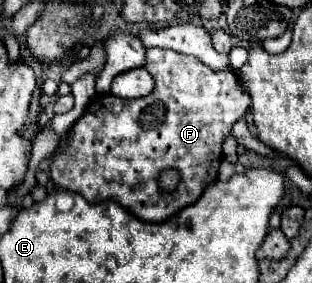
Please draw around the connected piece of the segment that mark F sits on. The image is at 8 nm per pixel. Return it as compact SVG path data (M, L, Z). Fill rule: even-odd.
M147 49L145 69L155 79L155 89L147 97L119 99L111 93L95 93L91 97L85 113L73 123L67 145L57 149L51 157L51 179L57 187L83 195L89 203L115 199L141 221L159 223L185 205L195 203L203 189L217 181L219 163L223 159L221 145L231 135L233 125L245 117L251 101L239 87L233 69L227 73L215 73L201 61L195 61L195 57L179 55L171 49ZM163 169L179 169L181 173L181 183L173 193L161 191L157 185L157 177Z

